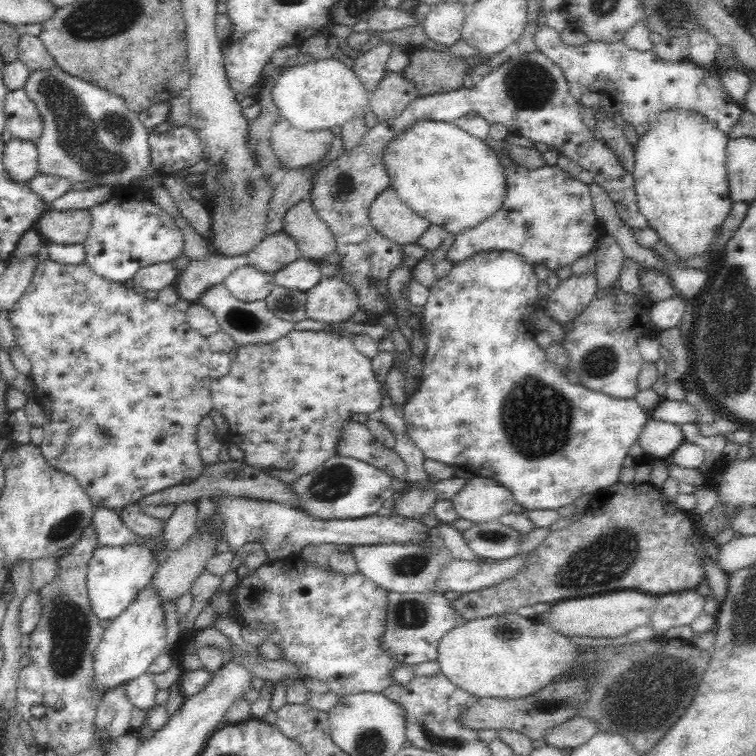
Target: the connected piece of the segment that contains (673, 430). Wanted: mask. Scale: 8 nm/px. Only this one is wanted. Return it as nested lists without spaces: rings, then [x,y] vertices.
[[[649,418],[637,438],[642,454],[664,459],[684,442],[679,425]]]

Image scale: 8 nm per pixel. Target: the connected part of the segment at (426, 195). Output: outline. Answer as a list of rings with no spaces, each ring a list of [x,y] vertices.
[[[416,122],[387,147],[390,186],[418,216],[456,235],[478,226],[498,212],[508,194],[505,159],[486,141],[470,136],[450,122]]]

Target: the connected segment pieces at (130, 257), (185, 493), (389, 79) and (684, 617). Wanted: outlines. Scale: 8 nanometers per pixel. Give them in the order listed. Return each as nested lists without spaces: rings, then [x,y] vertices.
[[[119,192],[110,195],[104,202],[90,205],[88,208],[91,217],[91,227],[87,237],[84,239],[83,247],[85,252],[85,263],[102,278],[114,282],[130,282],[136,272],[144,266],[150,266],[161,262],[170,262],[183,256],[183,229],[178,227],[176,219],[170,216],[154,201],[146,199],[145,194],[120,194]]]
[[[229,460],[227,462],[218,461],[211,465],[206,465],[206,472],[198,478],[198,480],[192,481],[188,485],[178,484],[170,488],[156,491],[155,494],[148,494],[144,498],[140,498],[138,502],[128,504],[128,511],[136,511],[136,513],[145,514],[143,507],[154,507],[168,504],[180,505],[184,502],[194,501],[203,497],[209,496],[234,496],[234,497],[247,497],[252,499],[268,500],[278,502],[288,507],[298,508],[302,507],[301,500],[297,496],[296,491],[290,487],[290,484],[261,471],[258,468],[252,468],[247,464],[244,464],[241,460]]]
[[[385,71],[384,81],[370,96],[370,110],[376,114],[378,120],[390,120],[398,118],[404,112],[404,108],[415,100],[416,89],[410,81],[400,77],[400,72]]]
[[[696,589],[661,593],[656,601],[658,604],[652,614],[652,628],[657,635],[671,628],[692,626],[692,622],[702,614],[705,603]]]

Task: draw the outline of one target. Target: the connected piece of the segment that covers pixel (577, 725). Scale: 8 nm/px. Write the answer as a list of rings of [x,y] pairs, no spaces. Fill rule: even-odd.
[[[581,714],[570,718],[568,722],[552,728],[544,739],[554,748],[574,749],[588,742],[592,736],[600,732],[600,725],[596,721],[583,717]]]

